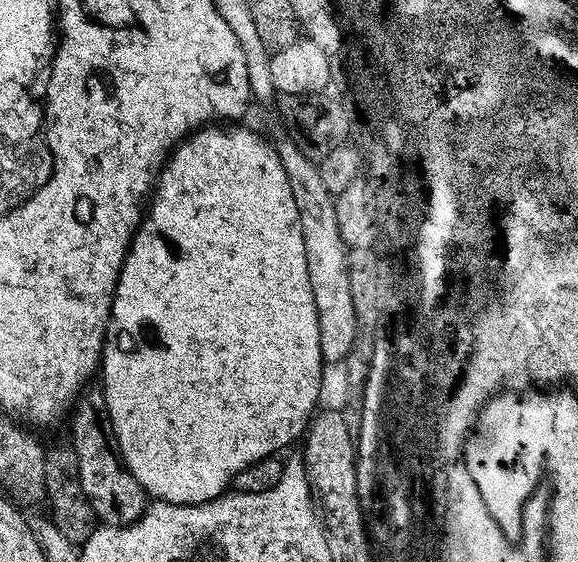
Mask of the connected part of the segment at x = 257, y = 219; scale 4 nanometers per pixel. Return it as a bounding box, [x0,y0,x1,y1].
[102,123,322,505]

